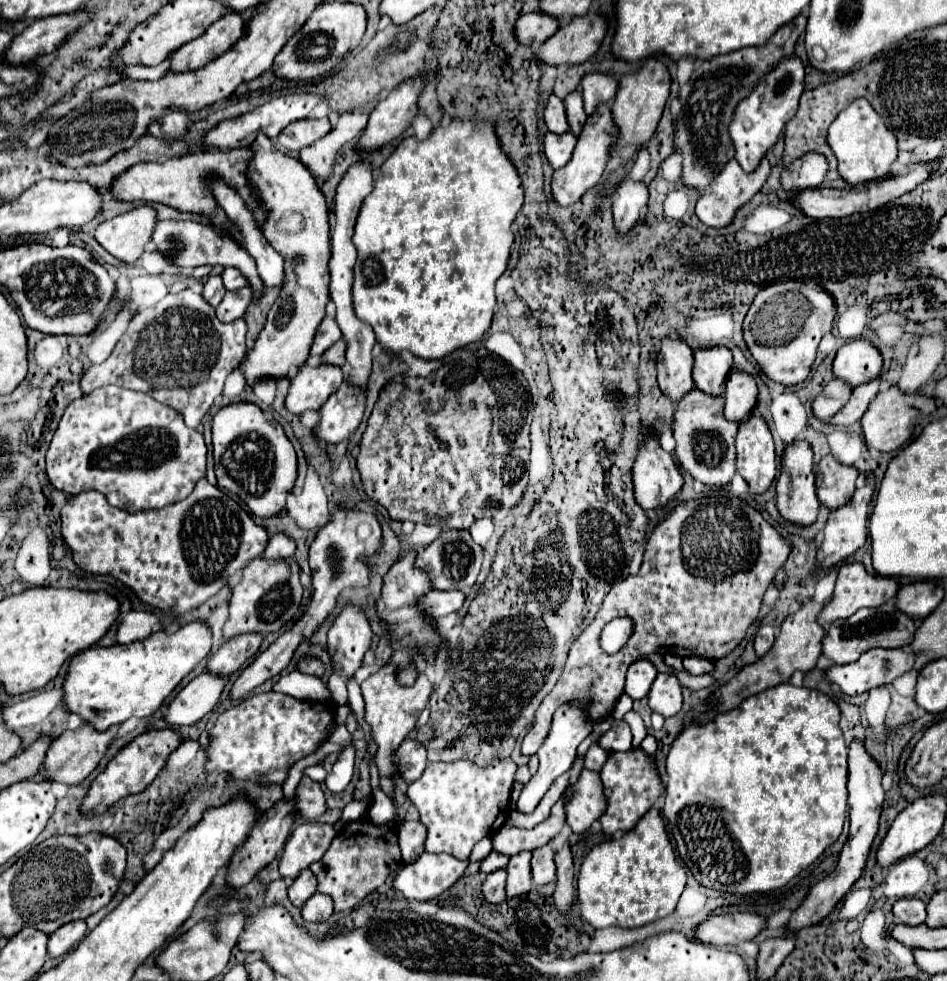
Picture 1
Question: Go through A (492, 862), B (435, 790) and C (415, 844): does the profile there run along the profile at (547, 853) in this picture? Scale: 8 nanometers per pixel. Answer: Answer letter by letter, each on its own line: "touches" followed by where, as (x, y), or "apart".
A: apart
B: apart
C: apart

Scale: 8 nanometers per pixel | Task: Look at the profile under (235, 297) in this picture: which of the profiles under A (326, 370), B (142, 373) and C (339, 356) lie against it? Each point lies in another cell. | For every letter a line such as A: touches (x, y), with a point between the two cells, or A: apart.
A: apart
B: touches (223, 321)
C: apart

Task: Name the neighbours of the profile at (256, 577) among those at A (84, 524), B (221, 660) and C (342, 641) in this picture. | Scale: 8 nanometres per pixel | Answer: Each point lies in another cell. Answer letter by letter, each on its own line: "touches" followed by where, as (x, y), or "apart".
A: touches (249, 563)
B: touches (246, 632)
C: apart

